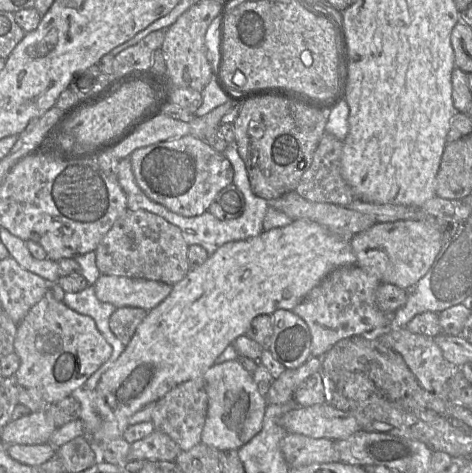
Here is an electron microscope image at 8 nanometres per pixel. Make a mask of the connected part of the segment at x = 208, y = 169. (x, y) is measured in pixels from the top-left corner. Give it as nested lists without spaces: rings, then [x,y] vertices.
[[[193,136],[138,148],[130,158],[136,182],[143,192],[170,211],[186,217],[208,211],[216,195],[233,183],[234,169],[231,162],[205,140]]]

